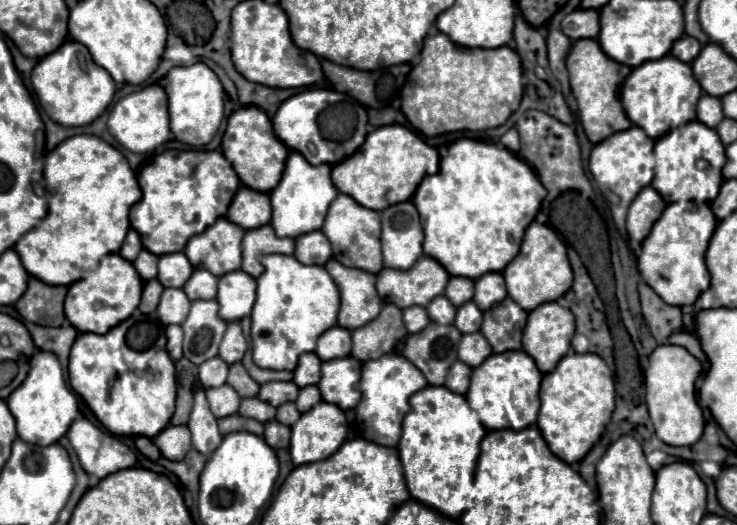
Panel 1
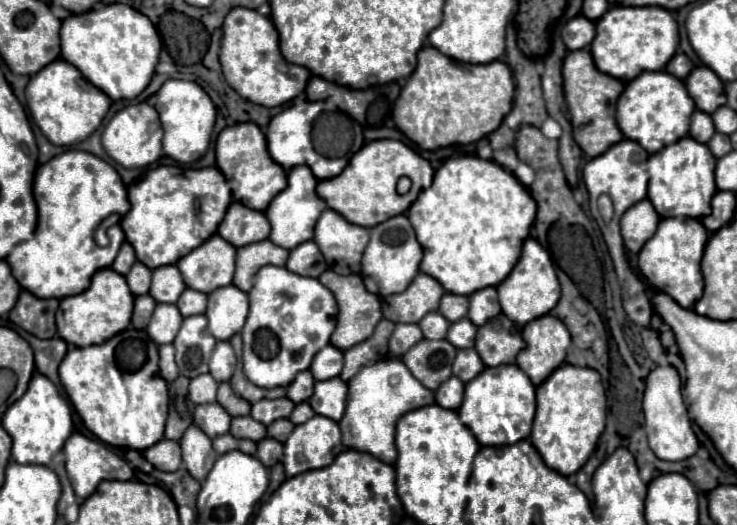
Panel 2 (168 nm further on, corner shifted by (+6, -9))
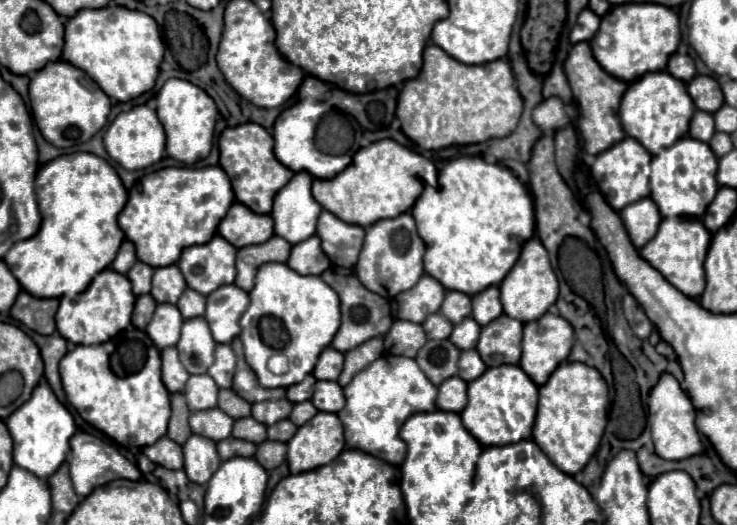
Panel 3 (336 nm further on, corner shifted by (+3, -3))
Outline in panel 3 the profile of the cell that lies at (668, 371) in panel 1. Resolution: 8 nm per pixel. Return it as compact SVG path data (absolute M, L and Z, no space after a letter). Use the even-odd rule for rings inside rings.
M663 374L659 384L651 390L649 396L649 426L655 444L655 452L665 460L685 460L689 456L701 454L703 444L695 428L695 408L689 396L681 390L679 382L671 374Z

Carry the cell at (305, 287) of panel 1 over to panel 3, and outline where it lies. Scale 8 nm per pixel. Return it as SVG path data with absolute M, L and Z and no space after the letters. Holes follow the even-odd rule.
M263 264L255 276L255 288L249 292L251 304L241 316L241 342L245 346L245 360L257 374L263 388L287 388L299 384L313 372L321 348L327 348L339 328L339 300L319 276L301 276L287 264ZM283 352L289 358L287 374L271 374L267 360Z

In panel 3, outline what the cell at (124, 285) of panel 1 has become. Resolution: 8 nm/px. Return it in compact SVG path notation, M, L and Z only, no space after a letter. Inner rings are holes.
M107 268L95 276L91 286L83 294L77 294L75 298L67 298L67 296L61 298L61 304L55 316L57 330L65 340L73 344L89 346L89 344L109 342L131 322L133 304L135 304L135 296L127 276Z

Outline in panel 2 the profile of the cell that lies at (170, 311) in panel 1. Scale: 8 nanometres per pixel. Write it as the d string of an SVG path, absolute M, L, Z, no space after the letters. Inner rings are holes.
M158 304L154 308L146 332L156 344L168 344L176 338L180 324L182 324L182 314L176 304Z

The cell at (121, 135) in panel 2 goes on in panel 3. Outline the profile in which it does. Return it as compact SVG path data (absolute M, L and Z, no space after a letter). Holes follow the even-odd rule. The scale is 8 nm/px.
M141 104L135 106L129 112L121 112L111 126L107 128L105 136L103 136L103 144L107 154L121 164L125 170L143 170L155 162L159 162L163 158L165 152L165 130L161 128L161 122L157 120L155 110L151 110L149 106Z

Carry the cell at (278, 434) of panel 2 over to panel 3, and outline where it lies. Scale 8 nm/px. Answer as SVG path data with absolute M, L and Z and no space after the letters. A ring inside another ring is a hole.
M281 420L273 426L267 428L267 434L269 434L269 440L279 440L279 442L287 442L293 434L295 434L297 426L291 422L291 420Z

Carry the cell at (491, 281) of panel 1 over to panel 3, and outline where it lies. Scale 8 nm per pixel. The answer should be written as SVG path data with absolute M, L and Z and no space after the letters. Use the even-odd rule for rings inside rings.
M491 286L479 292L477 296L473 296L473 320L477 320L477 324L485 326L489 324L489 320L495 320L501 314L503 314L503 308L501 308L497 286Z

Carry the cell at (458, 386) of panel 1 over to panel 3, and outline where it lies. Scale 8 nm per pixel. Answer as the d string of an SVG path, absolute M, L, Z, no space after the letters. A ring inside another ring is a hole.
M453 376L453 380L445 380L445 384L439 386L437 396L437 408L445 412L461 412L467 404L467 382L459 376Z

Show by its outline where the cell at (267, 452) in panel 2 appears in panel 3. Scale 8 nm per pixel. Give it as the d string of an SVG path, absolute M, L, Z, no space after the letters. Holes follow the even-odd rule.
M265 440L257 446L255 452L255 460L265 468L265 470L273 470L277 468L287 454L287 446L283 442L273 442L273 440Z

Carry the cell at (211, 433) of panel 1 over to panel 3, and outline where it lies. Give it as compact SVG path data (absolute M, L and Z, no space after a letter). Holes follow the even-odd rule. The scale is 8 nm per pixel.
M193 434L183 444L183 454L185 454L185 474L191 482L199 486L205 486L221 464L215 442L197 434Z

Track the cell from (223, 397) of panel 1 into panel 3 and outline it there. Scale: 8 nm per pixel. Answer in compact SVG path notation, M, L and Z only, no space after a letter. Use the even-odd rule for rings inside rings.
M211 408L211 410L193 412L189 418L189 426L191 426L193 434L219 442L219 440L225 440L231 436L233 420L223 410Z

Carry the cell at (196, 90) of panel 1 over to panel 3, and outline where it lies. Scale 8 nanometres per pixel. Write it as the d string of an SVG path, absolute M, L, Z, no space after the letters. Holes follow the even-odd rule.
M167 80L157 94L157 116L167 134L167 156L183 164L195 164L209 156L213 146L217 106L205 90L187 80Z

